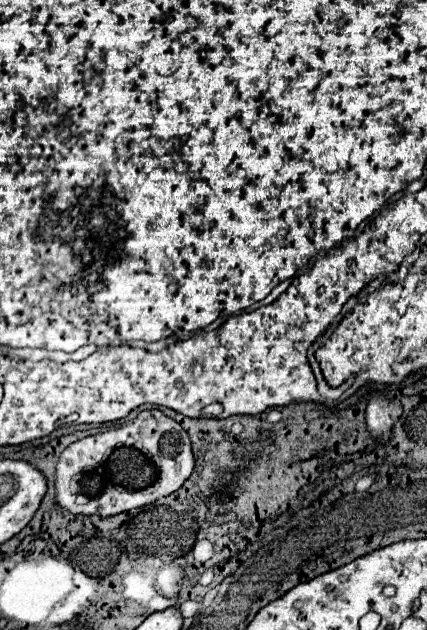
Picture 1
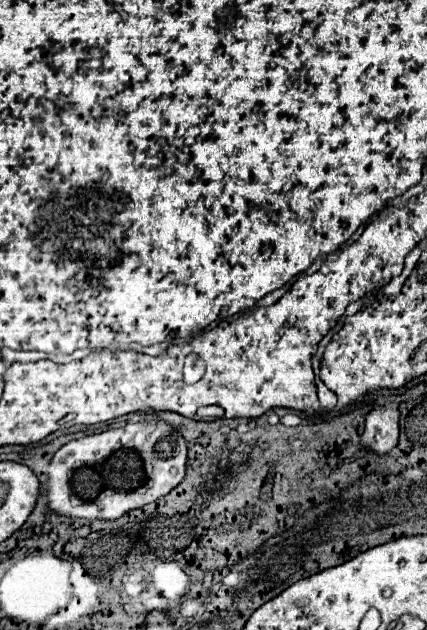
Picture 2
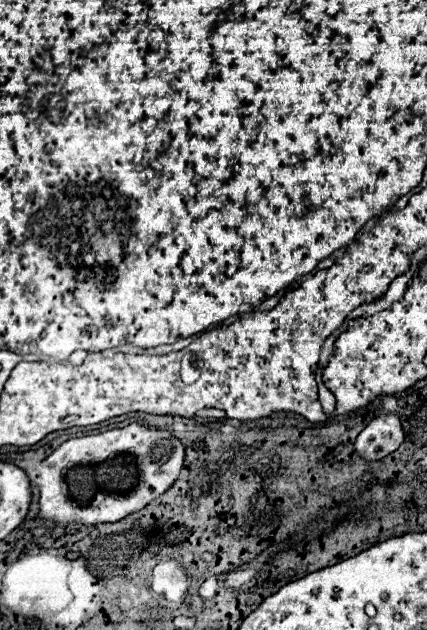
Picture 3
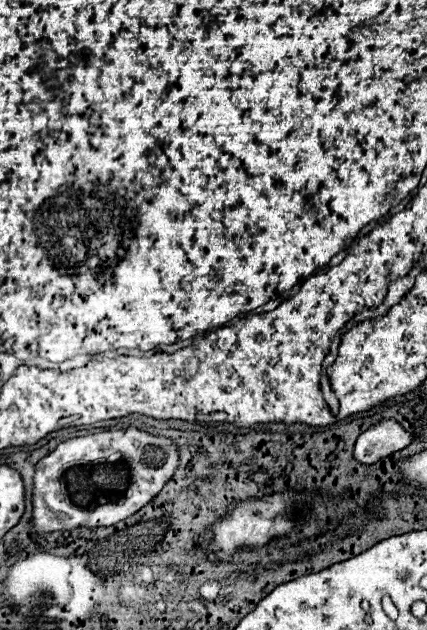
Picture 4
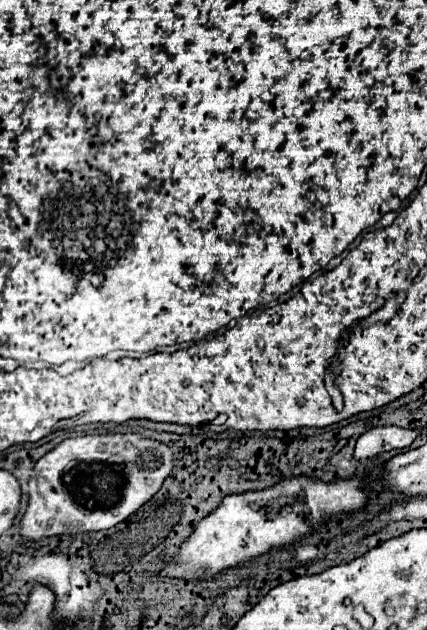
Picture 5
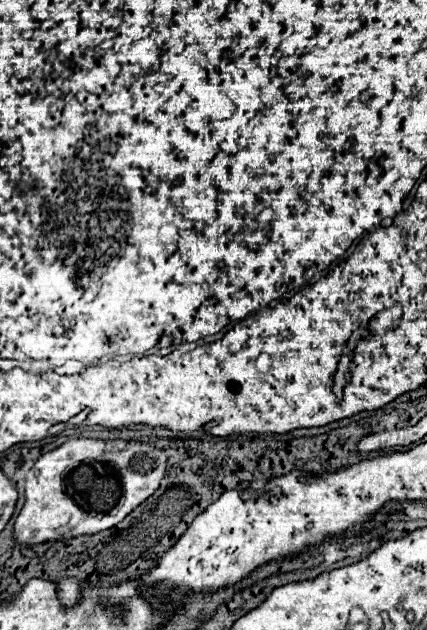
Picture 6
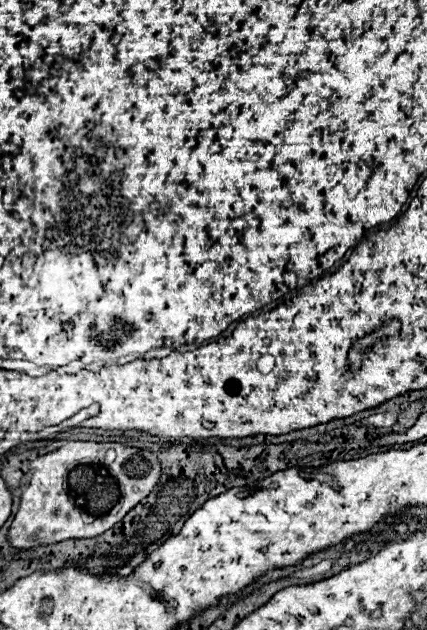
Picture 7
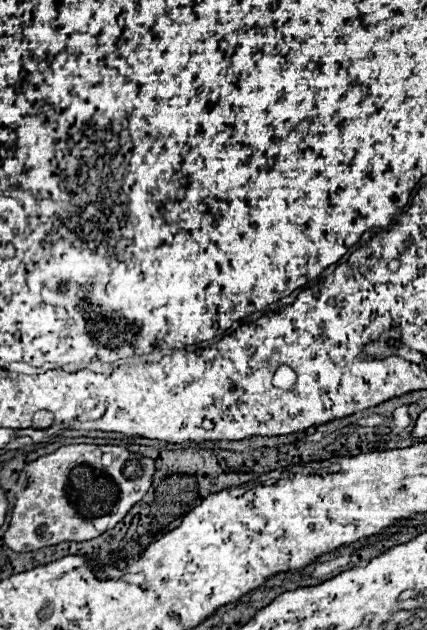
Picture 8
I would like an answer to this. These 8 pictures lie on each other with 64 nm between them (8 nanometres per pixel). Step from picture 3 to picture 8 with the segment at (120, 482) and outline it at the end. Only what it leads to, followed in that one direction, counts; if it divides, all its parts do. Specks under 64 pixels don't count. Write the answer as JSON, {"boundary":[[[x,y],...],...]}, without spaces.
{"boundary":[[[70,444],[30,462],[24,472],[28,484],[18,488],[12,520],[2,536],[4,544],[14,552],[32,552],[68,540],[86,542],[114,528],[126,516],[126,512],[148,492],[154,476],[154,460],[136,452],[128,452],[122,446]]]}

